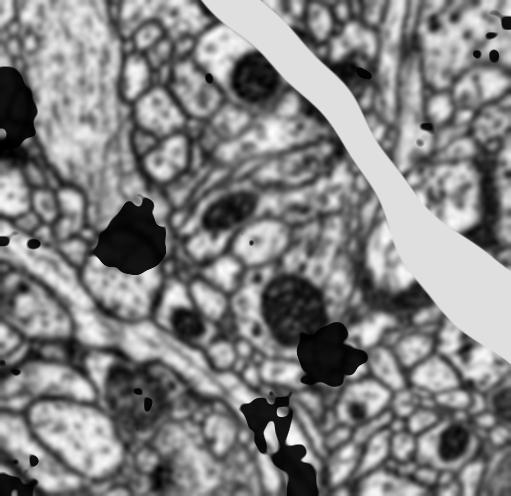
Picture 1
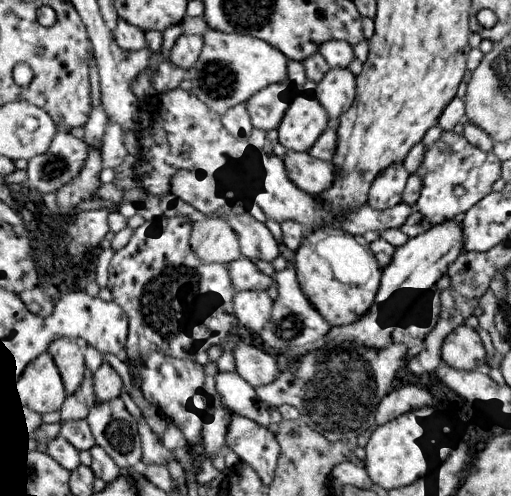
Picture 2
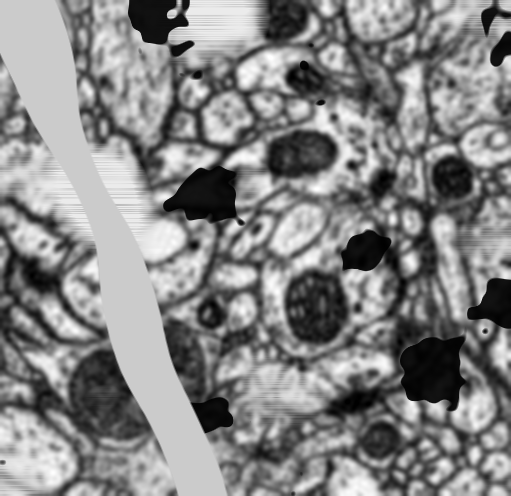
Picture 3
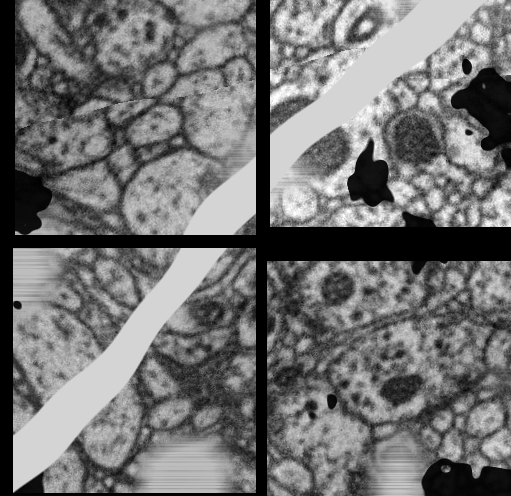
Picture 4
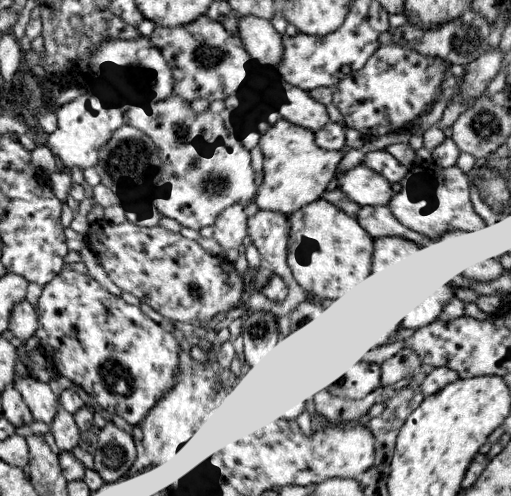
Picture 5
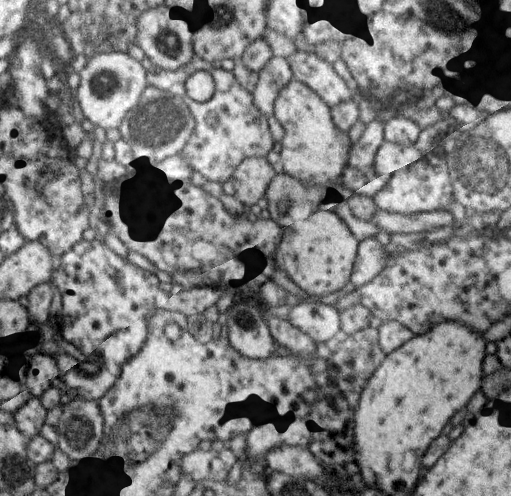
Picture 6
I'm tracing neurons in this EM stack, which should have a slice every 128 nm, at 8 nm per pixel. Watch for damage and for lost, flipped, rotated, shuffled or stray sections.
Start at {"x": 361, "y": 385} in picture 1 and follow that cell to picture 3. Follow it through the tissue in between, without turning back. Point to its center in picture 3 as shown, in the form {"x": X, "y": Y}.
{"x": 378, "y": 441}

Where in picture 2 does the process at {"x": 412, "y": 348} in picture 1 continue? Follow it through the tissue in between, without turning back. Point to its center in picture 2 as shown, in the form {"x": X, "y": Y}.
{"x": 72, "y": 362}

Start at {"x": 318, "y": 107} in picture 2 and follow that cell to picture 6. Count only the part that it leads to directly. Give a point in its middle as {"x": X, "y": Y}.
{"x": 313, "y": 150}

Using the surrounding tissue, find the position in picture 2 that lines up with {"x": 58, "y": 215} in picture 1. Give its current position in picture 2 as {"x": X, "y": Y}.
{"x": 394, "y": 219}

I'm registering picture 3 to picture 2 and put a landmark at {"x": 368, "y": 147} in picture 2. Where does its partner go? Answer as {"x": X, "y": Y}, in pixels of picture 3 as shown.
{"x": 148, "y": 135}

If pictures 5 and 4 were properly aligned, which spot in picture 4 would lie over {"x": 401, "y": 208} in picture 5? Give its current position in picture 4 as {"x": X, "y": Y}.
{"x": 103, "y": 141}

